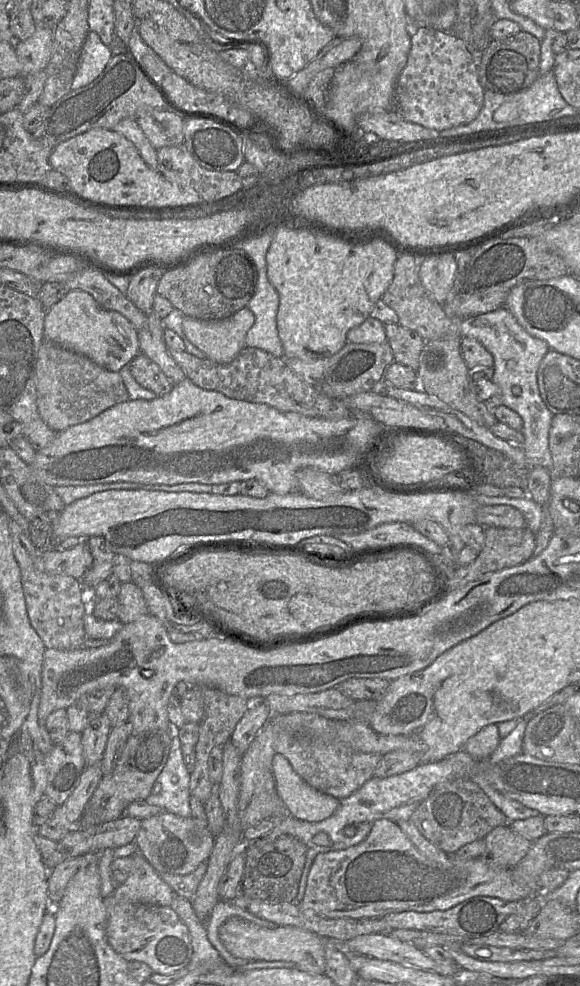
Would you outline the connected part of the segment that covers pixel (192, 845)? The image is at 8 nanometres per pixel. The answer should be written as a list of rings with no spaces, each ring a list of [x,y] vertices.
[[[164,812],[141,820],[135,843],[138,852],[159,874],[186,875],[208,860],[214,848],[215,838],[208,827],[198,825],[191,817],[183,818]]]

